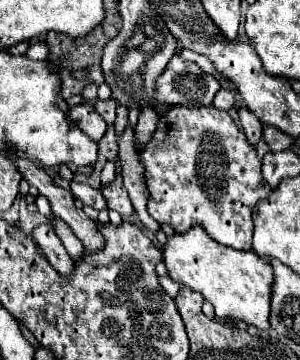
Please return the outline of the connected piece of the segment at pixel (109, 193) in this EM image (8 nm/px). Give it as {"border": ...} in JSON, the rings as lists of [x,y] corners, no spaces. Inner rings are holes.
{"border":[[[119,174],[115,176],[115,180],[113,180],[111,184],[107,184],[107,186],[101,188],[101,194],[103,194],[103,198],[107,200],[107,208],[117,210],[121,216],[133,214],[133,206],[131,206],[131,202],[129,202],[127,188],[123,186],[123,180],[121,180]]]}

